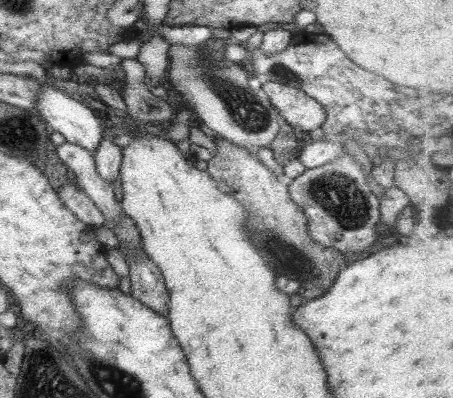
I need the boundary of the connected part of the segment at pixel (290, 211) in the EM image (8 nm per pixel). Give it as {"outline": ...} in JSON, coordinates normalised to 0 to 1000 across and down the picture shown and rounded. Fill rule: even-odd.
{"outline":[[[466,334],[477,384],[457,405],[459,440],[503,467],[501,490],[523,505],[541,530],[545,598],[554,618],[581,648],[600,686],[651,701],[660,724],[651,731],[671,754],[706,746],[759,673],[759,646],[742,626],[711,621],[678,588],[667,528],[638,497],[634,467],[614,457],[607,435],[592,425],[558,377],[536,374],[510,354]]]}

